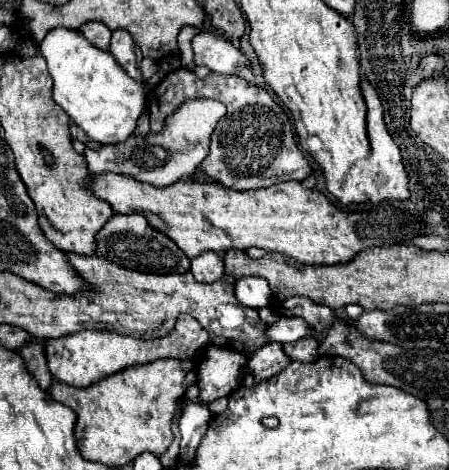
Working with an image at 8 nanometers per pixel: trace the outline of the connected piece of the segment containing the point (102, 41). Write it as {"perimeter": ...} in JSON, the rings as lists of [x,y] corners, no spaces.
{"perimeter":[[[89,21],[89,23],[81,25],[81,27],[79,27],[79,33],[81,33],[91,45],[95,45],[95,47],[99,47],[99,49],[107,49],[107,45],[109,45],[109,29],[107,29],[107,25],[103,25],[103,23],[99,23],[99,21]]]}

